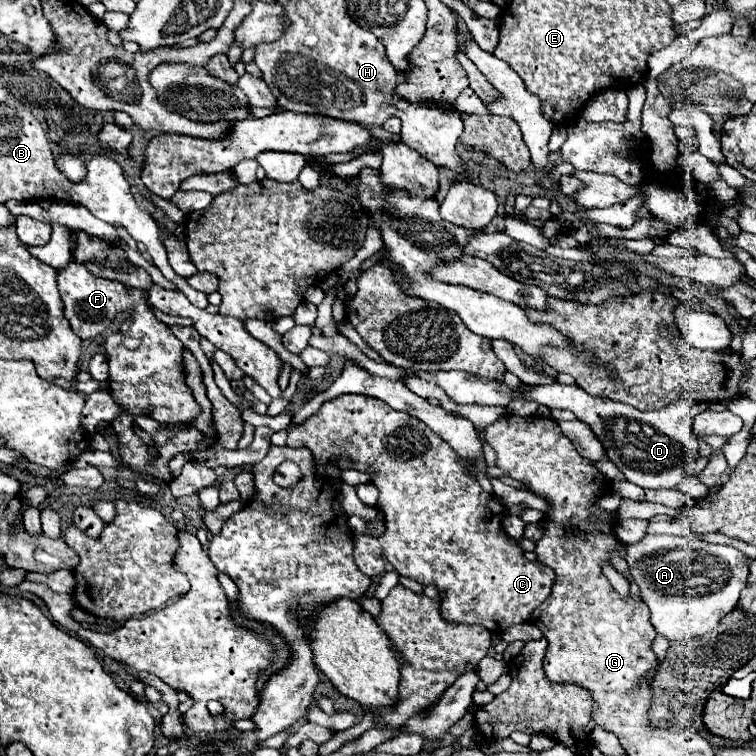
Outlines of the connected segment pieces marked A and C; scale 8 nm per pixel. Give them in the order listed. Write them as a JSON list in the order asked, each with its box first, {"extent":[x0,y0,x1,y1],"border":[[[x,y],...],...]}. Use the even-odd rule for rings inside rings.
[{"extent":[628,536,750,640],"border":[[[652,536],[628,546],[628,566],[640,588],[642,600],[650,608],[650,622],[666,640],[690,640],[718,626],[718,622],[736,608],[740,592],[748,584],[750,558],[720,544],[708,544],[698,538]]]},{"extent":[286,394,556,632],"border":[[[342,394],[326,402],[302,426],[292,428],[286,444],[290,448],[308,448],[314,454],[316,464],[332,462],[342,470],[354,468],[372,476],[372,484],[380,492],[376,508],[384,514],[386,524],[386,532],[378,538],[386,560],[400,576],[423,586],[433,584],[440,592],[446,592],[452,598],[452,616],[444,616],[446,620],[480,624],[488,630],[504,632],[508,626],[526,622],[548,598],[556,576],[554,570],[542,562],[530,562],[522,556],[522,548],[512,544],[502,530],[502,502],[496,498],[492,500],[476,480],[470,480],[470,476],[458,468],[454,450],[426,428],[422,420],[406,412],[398,412],[372,396]]]}]

